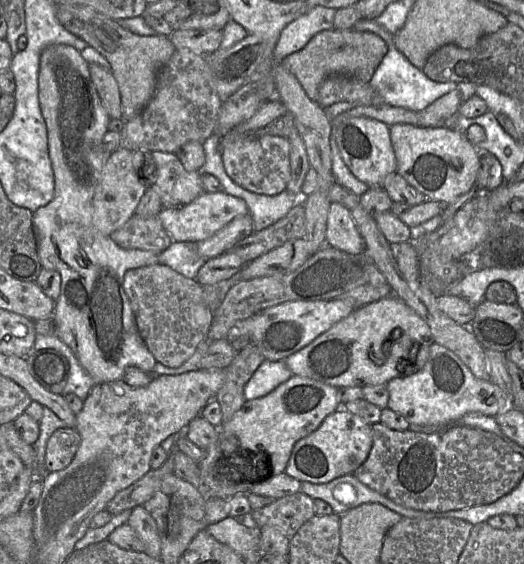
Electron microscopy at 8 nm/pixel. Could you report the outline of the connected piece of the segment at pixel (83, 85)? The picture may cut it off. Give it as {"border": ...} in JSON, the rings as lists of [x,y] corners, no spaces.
{"border":[[[53,44],[41,52],[38,98],[47,127],[48,153],[54,173],[54,194],[49,203],[33,212],[32,224],[42,268],[55,270],[61,275],[60,294],[53,311],[58,336],[71,348],[94,384],[122,380],[126,369],[132,366],[153,373],[157,361],[138,333],[123,281],[129,270],[159,264],[159,257],[147,250],[122,248],[93,225],[92,201],[101,169],[110,154],[102,144],[110,117],[92,82],[89,63],[79,50],[67,44]]]}

